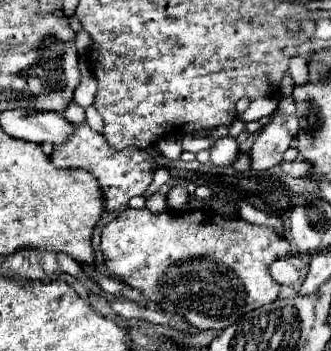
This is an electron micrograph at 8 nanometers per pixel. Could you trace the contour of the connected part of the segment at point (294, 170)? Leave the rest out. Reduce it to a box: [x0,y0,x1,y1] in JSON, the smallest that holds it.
[280,162,310,176]

